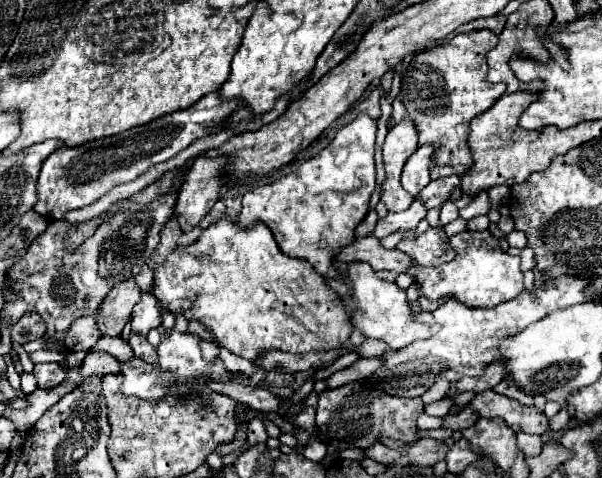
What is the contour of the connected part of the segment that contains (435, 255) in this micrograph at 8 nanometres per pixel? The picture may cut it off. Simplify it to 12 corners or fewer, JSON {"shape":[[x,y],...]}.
{"shape":[[442,225],[396,249],[414,263],[436,267],[454,259]]}

